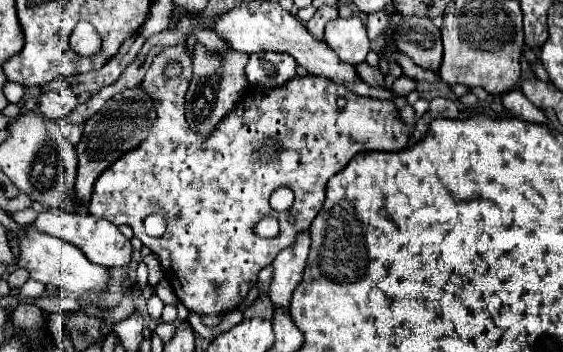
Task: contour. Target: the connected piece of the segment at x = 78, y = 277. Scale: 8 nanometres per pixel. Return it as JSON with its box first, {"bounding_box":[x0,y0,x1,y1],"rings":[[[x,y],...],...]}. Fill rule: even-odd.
{"bounding_box":[16,226,110,298],"rings":[[[32,226],[28,228],[26,236],[16,236],[16,238],[20,242],[18,266],[26,268],[30,272],[32,280],[64,288],[74,298],[86,296],[86,292],[104,292],[104,290],[108,290],[110,270],[102,268],[100,264],[92,264],[82,254],[82,250],[78,250],[74,244],[68,244],[66,240],[58,240],[56,236],[46,236],[42,232],[36,232]]]}

